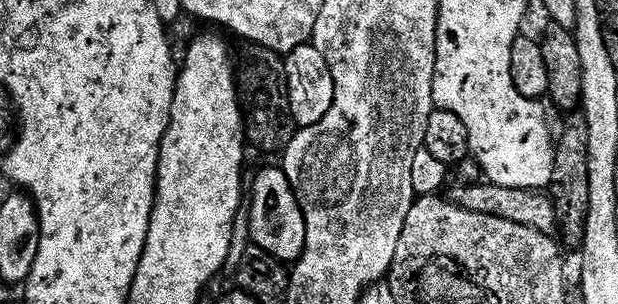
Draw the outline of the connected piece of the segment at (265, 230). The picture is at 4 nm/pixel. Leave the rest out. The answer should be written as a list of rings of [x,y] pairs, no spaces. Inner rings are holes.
[[[282,166],[267,167],[249,187],[249,206],[251,209],[251,240],[254,246],[265,249],[285,265],[294,264],[305,249],[307,222],[303,207],[299,203],[297,189],[289,181]]]

